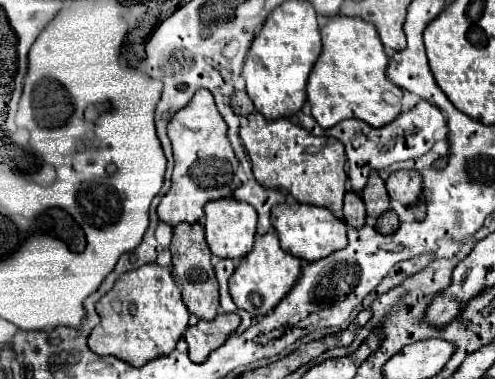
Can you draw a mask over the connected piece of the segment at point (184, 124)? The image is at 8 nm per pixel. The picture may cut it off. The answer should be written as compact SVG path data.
M200 89L192 101L180 109L168 123L168 137L174 151L174 173L172 187L162 197L158 205L160 221L176 227L178 223L196 223L204 217L204 205L208 201L224 199L240 187L240 163L226 137L226 123L222 121L218 109L214 109L214 99L208 89Z

